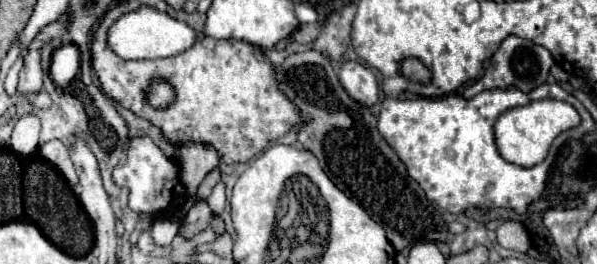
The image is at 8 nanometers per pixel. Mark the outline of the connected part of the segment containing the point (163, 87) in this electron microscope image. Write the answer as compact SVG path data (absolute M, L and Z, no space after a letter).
M151 79L151 83L147 85L147 101L157 111L171 107L175 101L173 85L167 79Z

